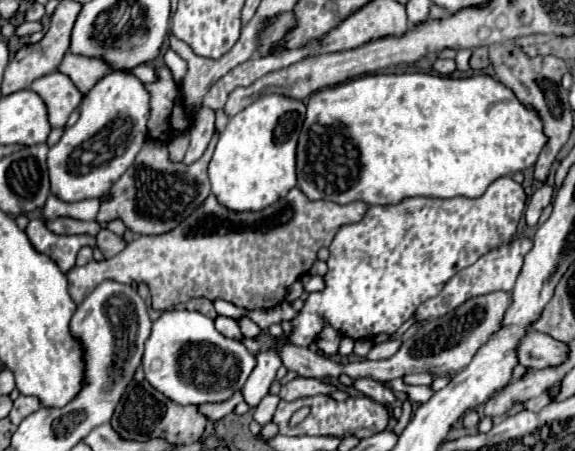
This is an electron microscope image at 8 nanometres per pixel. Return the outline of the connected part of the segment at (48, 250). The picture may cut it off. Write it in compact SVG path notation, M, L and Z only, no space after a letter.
M31 219L25 233L35 249L49 255L63 273L69 273L75 267L75 257L81 247L95 247L93 235L55 235L41 219Z

